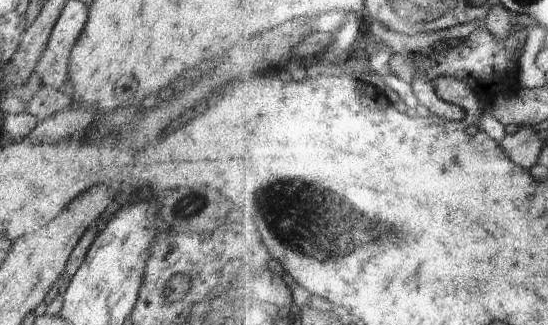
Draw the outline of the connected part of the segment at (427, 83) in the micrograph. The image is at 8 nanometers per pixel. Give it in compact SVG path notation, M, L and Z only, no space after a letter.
M515 26L512 35L507 40L495 38L487 29L481 29L478 37L469 41L467 38L448 44L437 43L433 46L433 57L429 57L430 50L415 53L413 59L422 72L422 77L414 82L414 91L421 99L423 105L427 105L435 115L443 117L447 121L460 122L465 118L465 112L456 104L443 100L437 92L436 80L442 76L452 76L464 82L479 95L479 99L485 104L484 112L491 112L495 99L515 96L522 88L518 84L518 59L523 54L530 29Z

